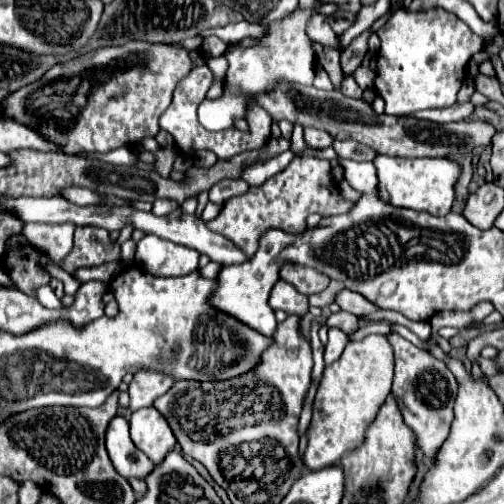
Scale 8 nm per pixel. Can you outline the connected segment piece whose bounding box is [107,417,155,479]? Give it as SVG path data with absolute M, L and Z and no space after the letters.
M115 417L107 427L107 451L117 473L125 479L145 479L155 467L153 461L131 441L129 423L123 417Z

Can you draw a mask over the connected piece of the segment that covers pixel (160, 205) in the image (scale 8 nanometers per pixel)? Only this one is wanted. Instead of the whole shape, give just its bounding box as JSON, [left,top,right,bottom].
[153,199,179,215]

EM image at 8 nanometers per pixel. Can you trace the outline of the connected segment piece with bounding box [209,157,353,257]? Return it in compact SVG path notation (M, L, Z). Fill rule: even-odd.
M295 157L281 173L267 179L263 185L249 187L247 193L231 197L223 205L221 213L209 221L209 229L225 236L251 257L257 251L257 241L265 229L277 227L287 233L301 233L307 227L305 219L309 213L323 213L329 217L349 211L349 207L353 207L353 203L341 199L327 159Z

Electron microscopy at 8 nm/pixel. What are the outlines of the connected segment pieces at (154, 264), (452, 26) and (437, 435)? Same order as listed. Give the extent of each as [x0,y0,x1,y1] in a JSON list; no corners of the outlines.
[[135,237,199,277],[375,7,483,115],[385,333,457,461]]

